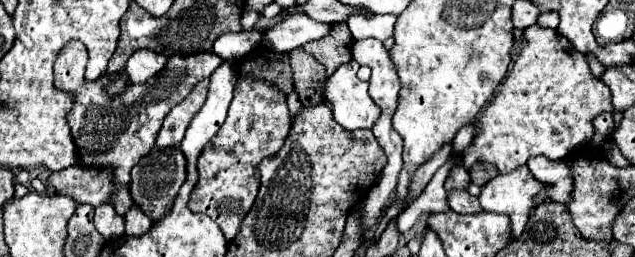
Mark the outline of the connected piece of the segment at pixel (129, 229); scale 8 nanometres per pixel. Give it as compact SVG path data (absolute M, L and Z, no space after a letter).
M133 206L125 214L125 234L127 236L137 236L139 238L139 236L147 234L151 230L151 226L153 226L153 222L137 206Z

